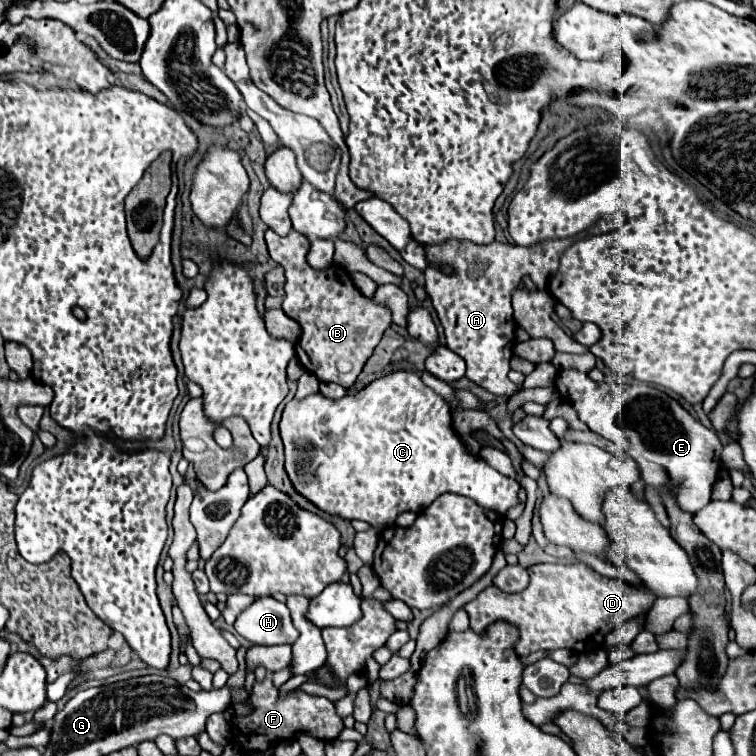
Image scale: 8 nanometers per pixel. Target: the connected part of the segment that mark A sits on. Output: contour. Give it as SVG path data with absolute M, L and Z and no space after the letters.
M577 234L571 238L561 238L561 240L545 240L541 244L535 246L511 246L511 244L501 244L501 242L491 242L491 244L473 244L469 240L447 240L443 244L433 244L427 246L427 256L433 264L451 264L455 268L453 276L445 276L443 272L439 272L435 266L427 268L425 272L425 290L431 298L433 308L437 310L439 322L445 330L445 342L447 348L453 350L455 354L459 354L465 364L467 364L467 378L475 384L479 384L481 388L489 390L495 396L507 396L511 398L513 394L519 392L519 386L513 384L507 378L509 372L509 360L513 356L513 348L515 348L515 328L517 324L513 318L513 309L511 305L511 292L517 288L519 280L523 276L528 275L535 283L539 290L545 290L547 280L557 272L559 268L559 258L565 252L565 248L569 248L573 242L581 240L585 234Z

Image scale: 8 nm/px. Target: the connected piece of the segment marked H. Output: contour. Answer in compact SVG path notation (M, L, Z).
M271 596L257 598L249 608L245 608L235 620L235 630L245 640L259 646L292 645L299 638L289 608L285 602Z

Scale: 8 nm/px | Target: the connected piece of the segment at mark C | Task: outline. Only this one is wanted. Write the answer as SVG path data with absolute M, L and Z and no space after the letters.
M407 370L377 378L361 392L347 394L339 400L325 398L321 392L305 396L303 400L293 398L287 402L279 424L285 444L285 472L293 488L319 510L343 520L363 520L373 528L393 526L401 512L419 514L445 492L467 496L483 508L501 510L501 514L505 514L519 502L519 484L499 474L463 444L451 424L449 404L439 398L441 396L435 394L419 374Z

